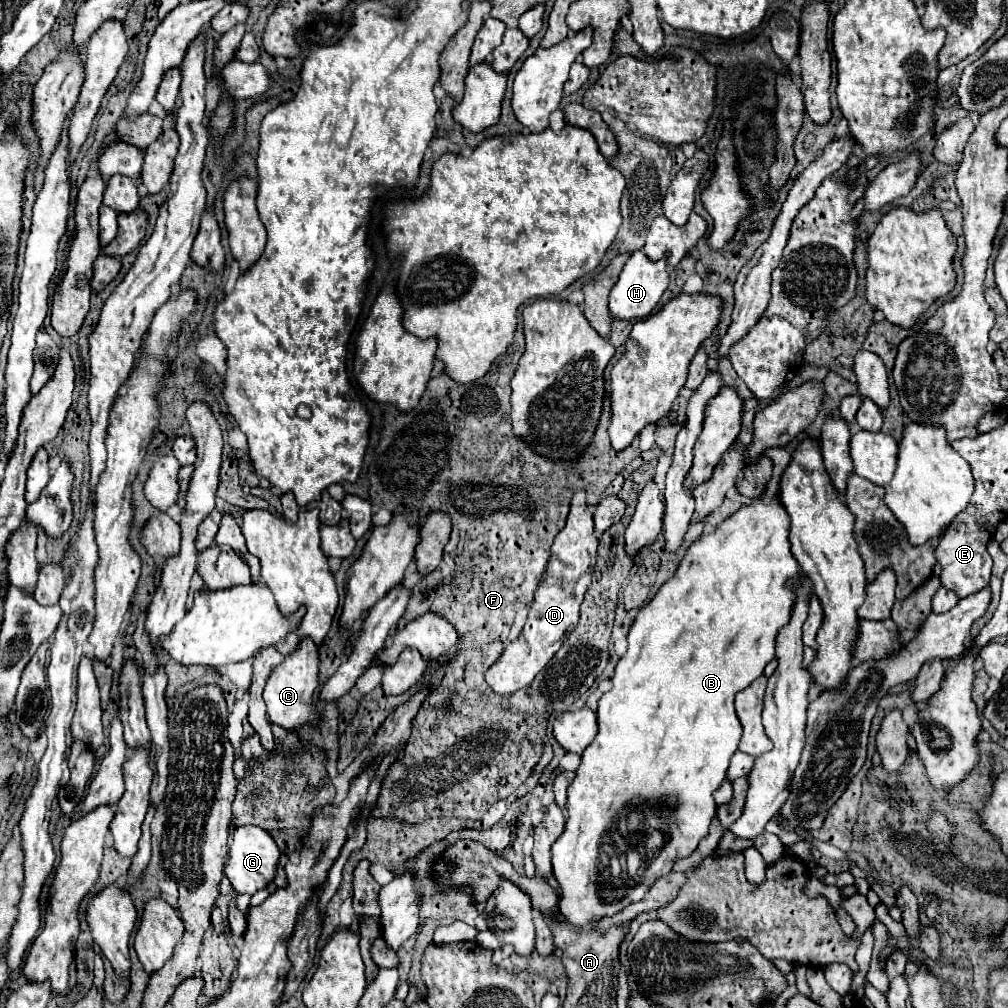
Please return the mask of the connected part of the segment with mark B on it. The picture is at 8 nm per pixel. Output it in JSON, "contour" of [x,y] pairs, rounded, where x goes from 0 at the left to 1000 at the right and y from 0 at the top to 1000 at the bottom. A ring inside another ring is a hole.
{"contour":[[[757,487],[755,493],[745,495],[743,501],[737,501],[713,519],[705,531],[689,535],[670,570],[660,576],[652,590],[632,608],[622,630],[622,648],[614,654],[606,672],[608,684],[594,693],[594,727],[578,745],[572,771],[563,785],[561,824],[547,840],[549,866],[557,878],[555,902],[561,912],[574,922],[584,922],[598,908],[610,908],[624,896],[638,892],[644,880],[654,870],[662,868],[674,852],[686,848],[701,828],[703,816],[711,807],[707,787],[715,781],[723,753],[731,745],[735,733],[735,717],[729,707],[727,691],[757,670],[759,660],[769,654],[771,628],[783,618],[791,596],[789,580],[783,582],[781,576],[793,578],[795,564],[785,553],[781,531],[783,511],[775,501],[773,491],[769,489],[761,499]],[[656,793],[668,793],[670,799],[684,799],[684,809],[678,807],[678,811],[666,816],[662,822],[664,834],[646,854],[644,862],[638,864],[640,870],[634,870],[632,874],[630,866],[630,870],[624,872],[624,884],[612,884],[620,882],[622,876],[618,872],[594,868],[596,818],[600,818],[600,811],[608,811],[600,805],[612,805],[612,801],[618,801],[620,797]]]}

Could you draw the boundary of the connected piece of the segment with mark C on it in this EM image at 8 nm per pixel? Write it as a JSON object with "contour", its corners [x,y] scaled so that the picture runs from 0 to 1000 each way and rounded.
{"contour":[[[305,632],[297,638],[297,644],[291,650],[287,650],[277,662],[271,664],[263,680],[261,693],[265,697],[267,715],[285,725],[297,725],[301,719],[314,719],[318,715],[318,707],[311,699],[311,689],[314,682],[316,682],[316,648],[314,640]]]}

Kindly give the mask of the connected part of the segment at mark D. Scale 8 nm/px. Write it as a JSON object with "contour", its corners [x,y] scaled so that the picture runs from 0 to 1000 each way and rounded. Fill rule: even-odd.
{"contour":[[[572,487],[566,495],[563,521],[555,527],[547,543],[543,574],[531,586],[531,596],[525,604],[519,626],[513,634],[503,636],[499,650],[483,666],[483,678],[491,688],[507,689],[523,682],[531,674],[531,670],[545,658],[545,654],[551,652],[551,648],[559,640],[561,630],[572,622],[574,600],[586,578],[586,566],[590,563],[590,551],[594,541],[594,535],[588,531],[588,525],[588,509],[580,497],[580,489]]]}

